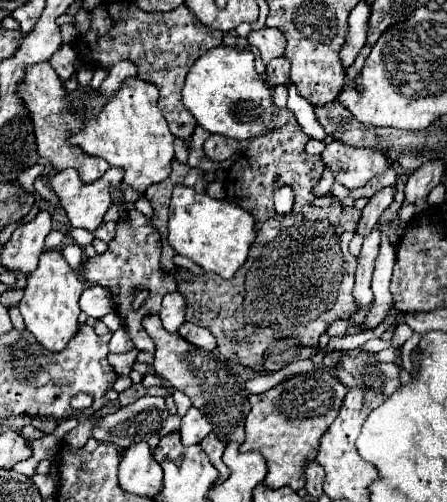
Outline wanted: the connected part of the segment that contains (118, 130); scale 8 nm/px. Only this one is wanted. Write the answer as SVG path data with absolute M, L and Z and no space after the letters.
M131 77L123 87L125 89L121 89L97 117L85 119L85 129L71 137L71 143L81 147L87 155L101 157L111 167L123 169L123 183L137 193L145 193L149 185L169 177L171 161L175 159L175 137L157 107L159 91L153 83Z

